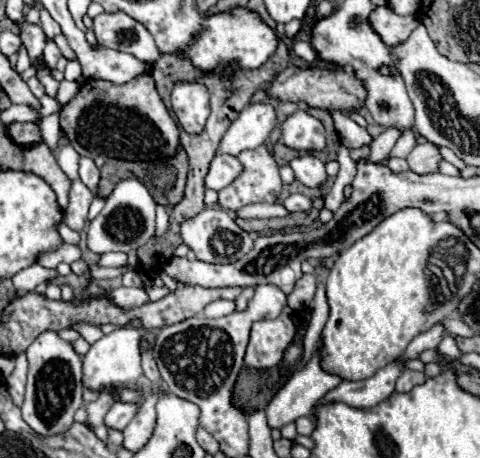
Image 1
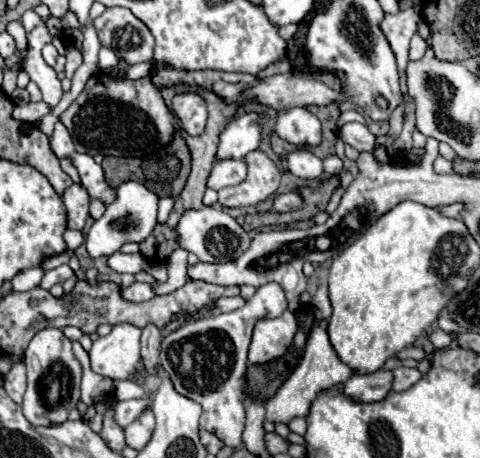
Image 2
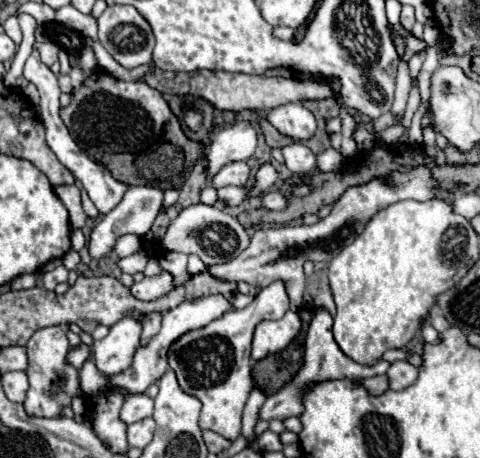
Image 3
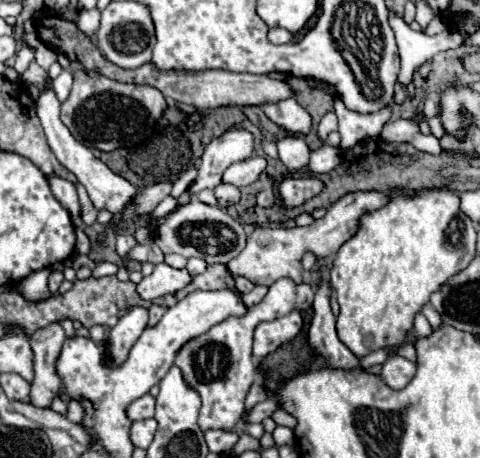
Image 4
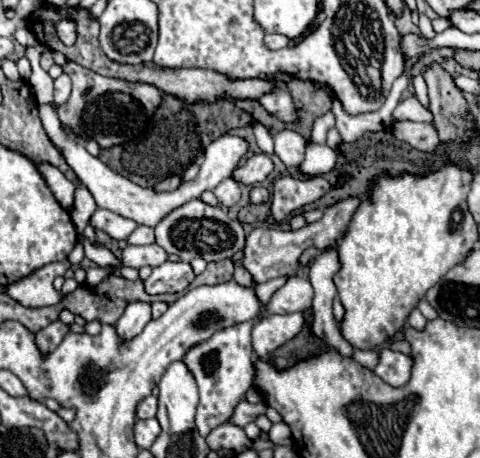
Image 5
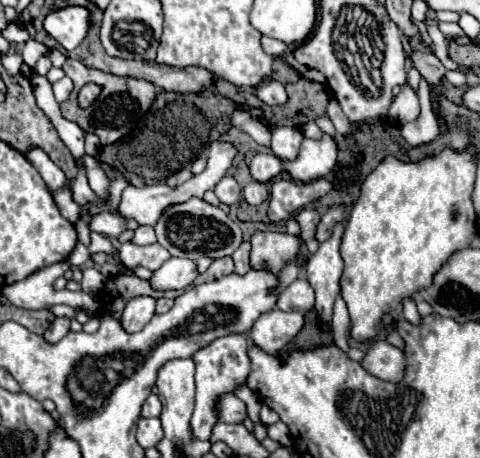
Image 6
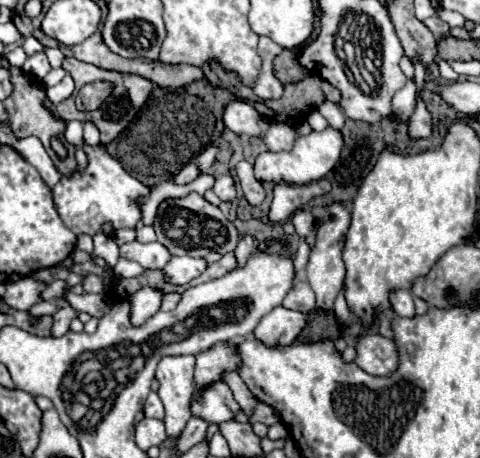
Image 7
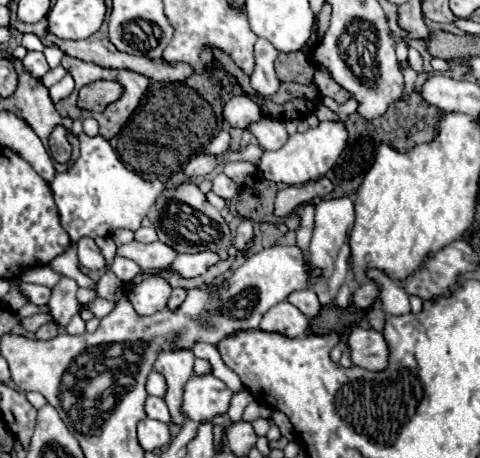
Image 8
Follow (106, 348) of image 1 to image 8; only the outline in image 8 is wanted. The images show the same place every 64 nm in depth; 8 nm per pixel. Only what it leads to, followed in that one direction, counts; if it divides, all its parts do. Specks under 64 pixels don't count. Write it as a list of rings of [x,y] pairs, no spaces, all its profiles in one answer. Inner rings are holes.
[[[148,276],[132,288],[128,300],[140,316],[150,316],[158,310],[164,310],[170,298],[170,284],[162,276]]]

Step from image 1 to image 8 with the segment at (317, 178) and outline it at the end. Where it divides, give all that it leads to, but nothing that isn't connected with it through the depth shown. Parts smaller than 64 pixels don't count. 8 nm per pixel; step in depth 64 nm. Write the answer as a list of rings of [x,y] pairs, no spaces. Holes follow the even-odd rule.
[[[262,116],[260,120],[252,122],[246,130],[252,136],[256,136],[258,144],[264,150],[278,150],[286,142],[286,138],[288,138],[288,132],[284,128],[284,120],[268,118],[268,116]]]

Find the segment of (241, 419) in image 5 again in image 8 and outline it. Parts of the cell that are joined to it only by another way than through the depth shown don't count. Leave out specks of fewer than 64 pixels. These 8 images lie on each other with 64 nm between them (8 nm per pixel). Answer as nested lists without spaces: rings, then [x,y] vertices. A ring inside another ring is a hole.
[[[194,374],[188,384],[184,386],[184,396],[182,396],[182,412],[188,420],[212,420],[216,414],[226,414],[228,412],[228,402],[230,402],[232,390],[214,378],[212,374]]]

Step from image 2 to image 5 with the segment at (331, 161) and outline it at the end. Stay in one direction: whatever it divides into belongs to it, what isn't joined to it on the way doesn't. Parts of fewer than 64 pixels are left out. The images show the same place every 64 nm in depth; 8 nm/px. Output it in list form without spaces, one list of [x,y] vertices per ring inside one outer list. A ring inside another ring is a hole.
[[[306,144],[306,156],[302,164],[298,166],[300,174],[304,176],[320,176],[328,174],[336,164],[336,150],[330,148],[328,144]]]

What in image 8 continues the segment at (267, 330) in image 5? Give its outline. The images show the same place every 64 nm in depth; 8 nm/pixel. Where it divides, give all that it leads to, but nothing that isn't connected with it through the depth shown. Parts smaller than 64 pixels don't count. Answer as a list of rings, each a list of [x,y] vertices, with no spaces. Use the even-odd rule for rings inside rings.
[[[288,300],[272,306],[262,322],[260,322],[260,330],[268,330],[268,332],[282,332],[290,338],[302,336],[308,330],[308,318],[294,306],[288,304]]]

